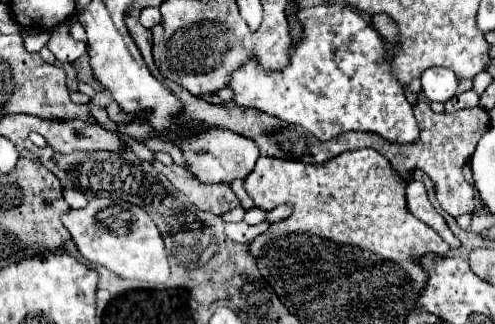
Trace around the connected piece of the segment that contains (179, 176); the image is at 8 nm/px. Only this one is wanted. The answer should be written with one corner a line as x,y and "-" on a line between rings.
153,161
153,163
155,163
155,169
159,169
159,173
163,173
169,181
173,181
173,185
179,187
203,211
221,215
239,205
229,183
203,183
193,173
189,173
179,165
167,167
159,161

